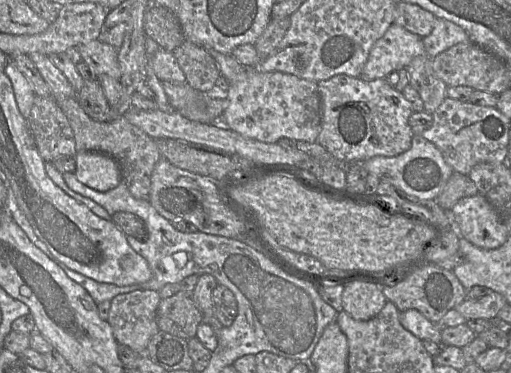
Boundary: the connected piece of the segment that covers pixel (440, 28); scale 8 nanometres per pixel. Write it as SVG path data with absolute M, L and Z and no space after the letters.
M436 18L432 32L423 37L426 55L431 58L458 43L466 41L469 41L469 37L462 27L442 18Z

